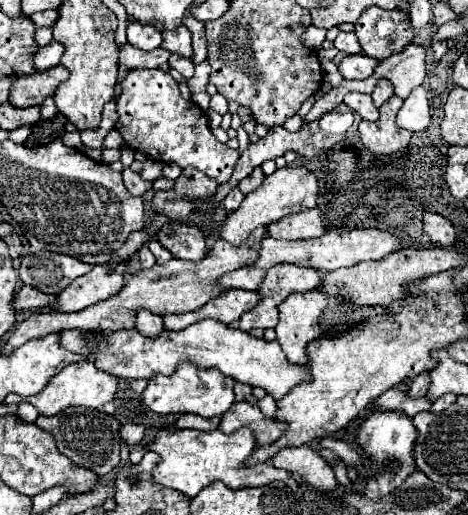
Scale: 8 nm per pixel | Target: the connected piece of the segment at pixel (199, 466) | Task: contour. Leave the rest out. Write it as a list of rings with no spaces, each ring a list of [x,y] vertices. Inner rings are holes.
[[[177,429],[177,431],[157,431],[153,435],[153,441],[147,445],[149,451],[157,453],[161,457],[159,465],[151,471],[153,483],[161,487],[169,487],[175,491],[181,491],[189,499],[197,497],[197,493],[211,485],[213,481],[223,481],[231,489],[239,487],[257,487],[271,481],[283,481],[287,483],[291,477],[287,471],[275,469],[267,463],[259,463],[255,467],[245,467],[245,459],[253,453],[257,447],[255,437],[249,429],[237,429],[231,435],[225,435],[223,431],[197,431],[197,429]]]

